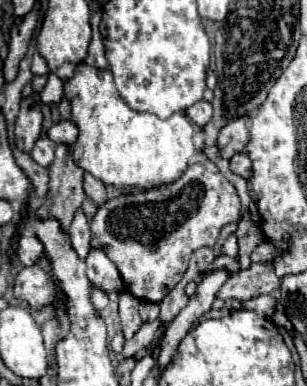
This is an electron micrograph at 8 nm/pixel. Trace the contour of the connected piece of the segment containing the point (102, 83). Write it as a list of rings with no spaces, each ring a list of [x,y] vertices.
[[[85,62],[77,64],[73,78],[65,82],[65,98],[71,102],[71,122],[79,128],[73,144],[73,160],[105,186],[129,192],[131,188],[153,188],[175,182],[195,154],[193,124],[177,112],[167,120],[141,114],[127,106],[113,86],[113,74]]]

